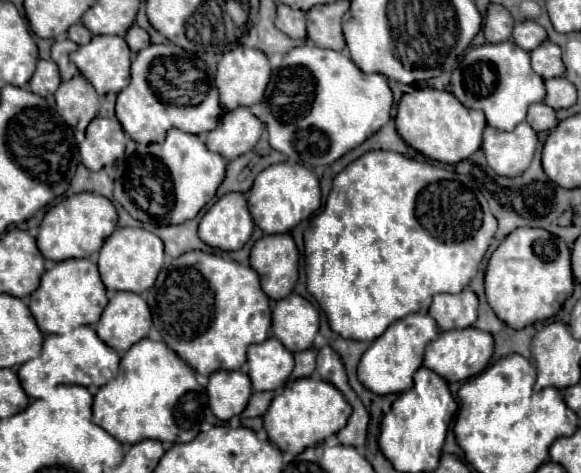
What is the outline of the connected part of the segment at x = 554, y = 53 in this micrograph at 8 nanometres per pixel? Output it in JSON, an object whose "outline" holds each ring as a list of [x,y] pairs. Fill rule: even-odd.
{"outline":[[[549,40],[541,42],[531,52],[531,66],[541,78],[555,78],[565,74],[565,66],[561,60],[561,48]]]}

